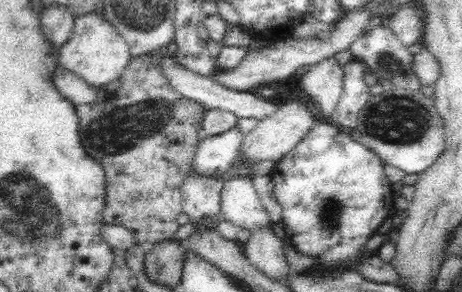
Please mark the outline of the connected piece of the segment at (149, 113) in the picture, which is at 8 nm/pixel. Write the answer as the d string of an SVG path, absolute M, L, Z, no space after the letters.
M146 53L140 56L131 57L128 66L126 66L120 78L121 85L117 88L114 95L110 96L104 102L100 102L100 104L94 102L75 105L76 114L78 114L78 132L83 149L88 153L90 158L93 158L102 165L103 172L105 173L105 205L101 212L102 220L106 224L127 228L131 231L132 236L138 245L141 245L143 242L152 242L152 244L156 244L171 238L180 227L177 221L178 215L183 212L182 193L180 188L182 188L182 182L184 182L186 174L191 170L192 161L200 142L198 141L198 130L202 127L202 118L204 118L203 112L205 111L205 108L199 102L190 100L189 98L178 94L178 92L170 86L170 83L163 77L161 70L159 70L159 66L155 64L156 58L157 56L154 55L154 53L152 56L149 56L149 53Z

